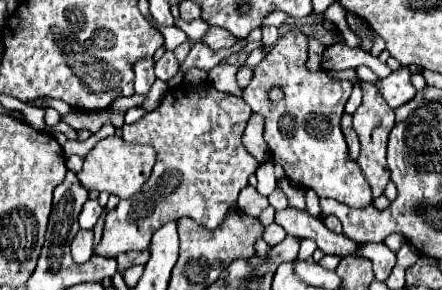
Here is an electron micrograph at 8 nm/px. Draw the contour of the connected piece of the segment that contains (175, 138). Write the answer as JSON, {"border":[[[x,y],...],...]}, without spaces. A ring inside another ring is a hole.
{"border":[[[182,84],[170,90],[170,96],[162,100],[162,104],[152,110],[150,114],[142,116],[138,122],[122,126],[122,138],[132,144],[148,144],[156,150],[156,164],[154,170],[140,188],[138,198],[120,200],[120,204],[106,214],[106,226],[102,234],[102,242],[96,246],[98,256],[116,258],[122,252],[130,250],[146,250],[152,234],[164,226],[168,220],[178,220],[182,216],[188,216],[196,220],[200,226],[208,230],[216,230],[220,222],[224,220],[230,204],[236,202],[238,192],[248,184],[248,178],[256,172],[258,162],[254,156],[248,154],[248,150],[242,144],[242,134],[252,116],[250,106],[236,94],[220,92],[212,84],[200,84],[190,86]]]}

